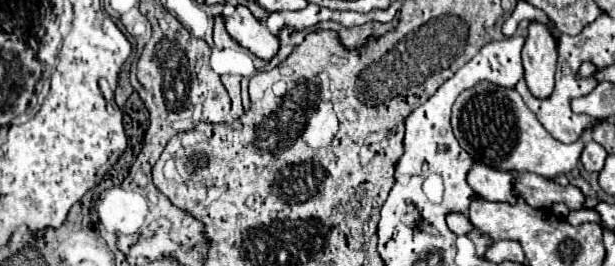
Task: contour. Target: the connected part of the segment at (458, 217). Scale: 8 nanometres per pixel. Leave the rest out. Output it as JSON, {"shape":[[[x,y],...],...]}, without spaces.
{"shape":[[[450,214],[450,218],[446,220],[448,220],[450,230],[456,234],[466,234],[466,230],[472,230],[472,222],[464,214]]]}

